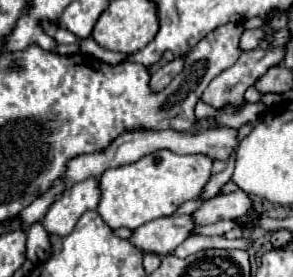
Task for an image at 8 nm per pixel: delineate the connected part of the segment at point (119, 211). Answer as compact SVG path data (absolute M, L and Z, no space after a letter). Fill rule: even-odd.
M158 150L154 154L140 158L138 162L126 164L116 170L106 170L98 178L100 204L96 210L110 228L116 230L124 226L134 230L154 218L170 216L182 202L190 198L198 198L204 184L210 180L210 170L212 170L212 160L204 154L180 156L170 150ZM146 178L164 178L166 180L164 184L168 186L162 186L156 192L142 192L142 190L152 190L144 186L144 184L152 184L152 182L144 182Z

